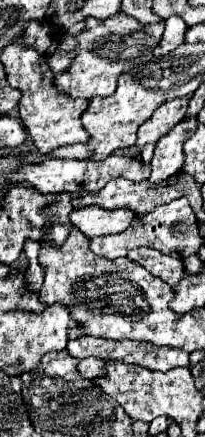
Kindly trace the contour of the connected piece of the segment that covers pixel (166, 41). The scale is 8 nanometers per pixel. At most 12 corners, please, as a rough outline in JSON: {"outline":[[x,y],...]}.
{"outline":[[180,16],[166,20],[166,30],[154,56],[176,50],[188,26]]}

